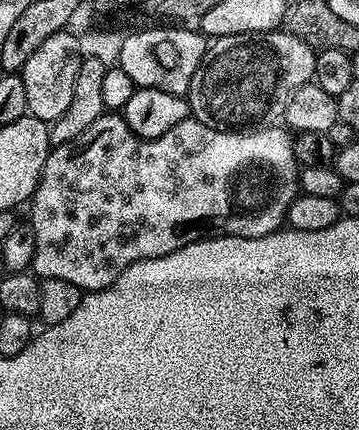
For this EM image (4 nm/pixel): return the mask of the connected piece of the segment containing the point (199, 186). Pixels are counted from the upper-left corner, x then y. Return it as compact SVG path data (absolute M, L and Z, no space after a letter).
M104 112L81 136L47 155L39 187L29 202L29 224L35 233L34 273L40 279L69 280L85 292L104 290L134 262L177 252L198 238L221 234L256 238L273 233L284 225L289 204L300 193L290 137L283 128L236 132L206 126L189 116L165 136L138 138L122 116Z

